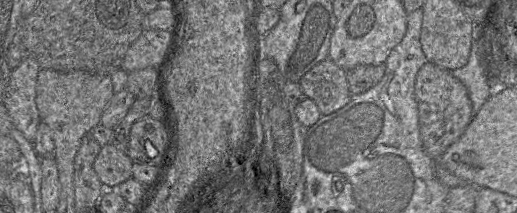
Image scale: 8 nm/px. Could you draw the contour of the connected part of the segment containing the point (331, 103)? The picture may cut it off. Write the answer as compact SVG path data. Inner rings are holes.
M327 58L312 67L300 80L303 94L313 100L321 116L343 108L351 99L346 70Z

